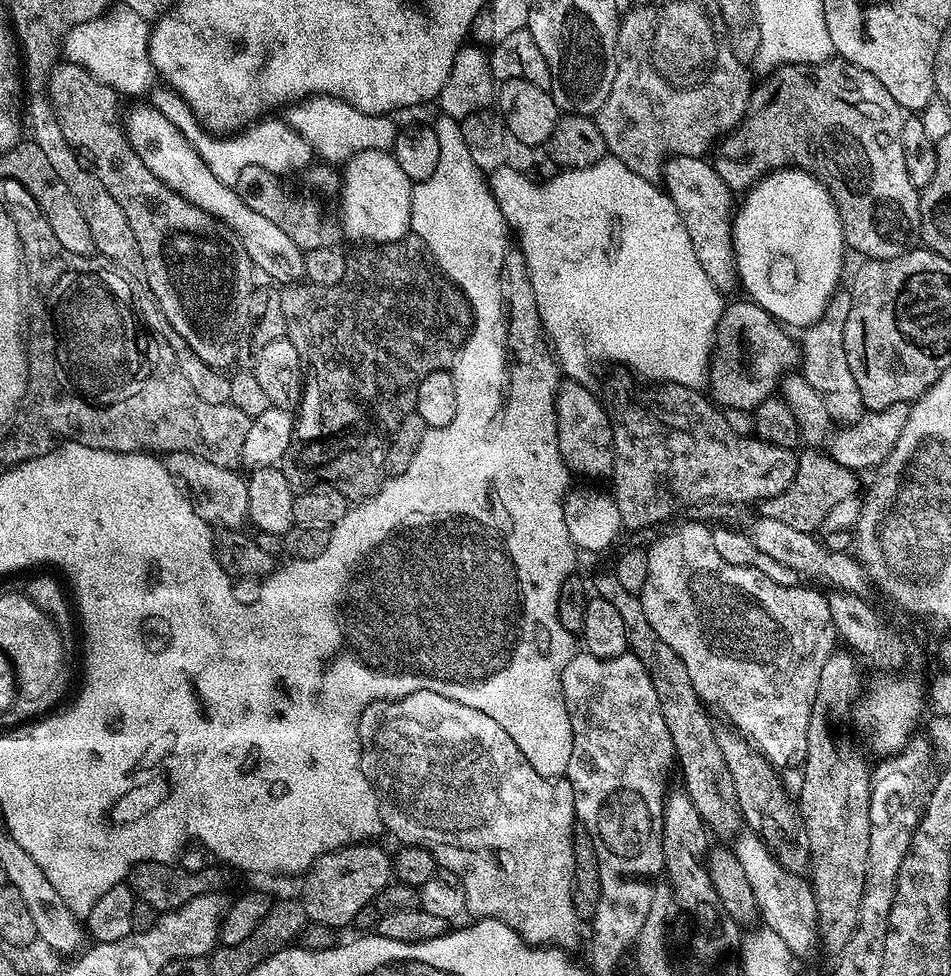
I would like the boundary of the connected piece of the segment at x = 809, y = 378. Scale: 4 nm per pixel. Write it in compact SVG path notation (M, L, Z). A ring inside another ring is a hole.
M837 291L823 314L803 329L802 339L799 341L804 380L814 388L836 426L856 424L866 411L864 399L860 393L861 381L856 380L854 370L850 370L850 358L846 354L846 342L844 341L846 318L850 318L851 305L851 291Z

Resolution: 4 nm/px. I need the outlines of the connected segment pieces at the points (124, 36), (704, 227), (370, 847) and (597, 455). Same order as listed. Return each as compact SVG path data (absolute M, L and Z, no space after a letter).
M111 11L101 19L72 28L64 40L62 52L67 63L82 66L94 78L98 78L98 82L110 86L121 97L143 97L154 84L152 58L148 53L150 24L138 14L119 11Z
M669 156L662 164L662 187L674 202L678 214L682 214L682 226L686 226L686 234L690 234L694 254L698 254L698 262L702 262L706 278L710 278L710 282L721 290L735 285L738 277L732 254L734 196L726 182L718 178L715 168L707 159L699 156Z
M376 842L345 844L320 856L303 873L304 915L311 923L313 920L328 928L344 928L356 915L361 915L362 906L372 901L392 879L392 856L384 853Z
M564 382L556 393L558 450L569 473L580 476L604 476L612 471L616 451L612 448L612 422L609 413L596 401L590 388L580 383Z

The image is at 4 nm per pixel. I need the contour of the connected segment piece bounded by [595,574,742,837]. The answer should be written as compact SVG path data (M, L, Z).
M614 574L597 580L595 595L616 607L622 623L626 625L630 651L642 666L646 666L646 674L650 674L650 682L654 682L654 694L658 694L662 718L666 718L666 730L670 730L674 760L680 763L680 772L684 775L682 787L690 802L694 802L694 810L698 810L705 828L713 837L735 837L741 831L740 824L742 828L742 813L738 806L738 790L734 790L734 774L730 774L730 766L726 766L720 736L712 725L713 717L698 698L682 658L678 658L678 654L674 654L674 650L654 634L654 626L650 626L646 619L646 610L642 610L639 595L623 588Z

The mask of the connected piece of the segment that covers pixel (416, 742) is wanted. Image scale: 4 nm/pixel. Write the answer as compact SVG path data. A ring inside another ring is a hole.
M422 690L414 694L406 694L400 700L374 700L365 705L356 719L356 733L360 739L360 764L364 774L376 791L380 823L400 839L401 845L413 844L428 848L434 854L437 865L453 872L462 882L462 890L466 890L466 906L473 917L482 920L497 920L510 926L529 942L539 942L544 946L559 945L568 950L576 940L576 924L578 917L572 901L572 875L574 874L572 829L576 819L574 810L574 790L564 776L543 776L526 762L522 750L514 746L514 738L494 722L494 718L486 718L478 710L470 706L462 706L462 702L454 702L454 698L446 698L442 694L434 694L430 690Z

